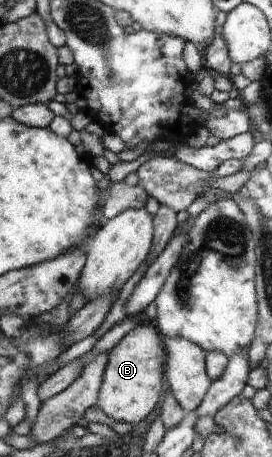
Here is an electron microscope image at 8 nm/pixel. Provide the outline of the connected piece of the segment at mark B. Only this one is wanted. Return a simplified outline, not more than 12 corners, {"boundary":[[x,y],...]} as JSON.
{"boundary":[[140,323],[108,352],[96,404],[150,419],[164,392],[161,333]]}

